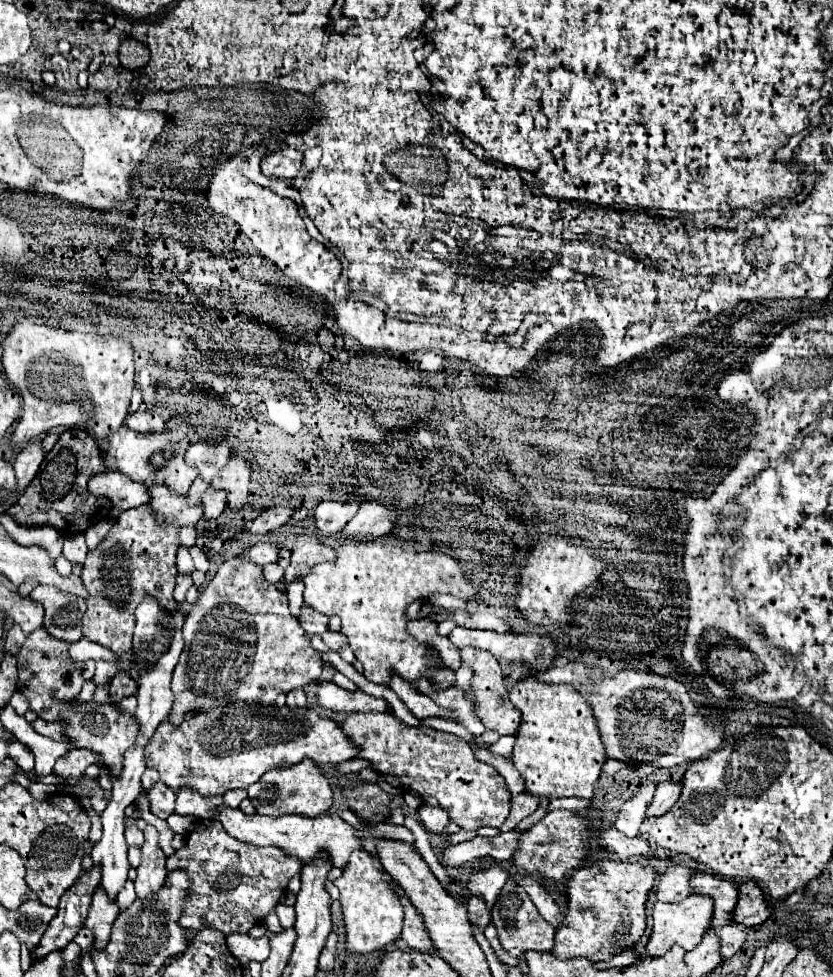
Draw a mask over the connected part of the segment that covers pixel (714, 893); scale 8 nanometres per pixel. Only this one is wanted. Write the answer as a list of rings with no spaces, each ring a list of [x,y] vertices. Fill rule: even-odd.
[[[695,870],[689,886],[693,894],[699,896],[709,896],[715,902],[713,908],[713,920],[711,926],[721,926],[721,924],[731,924],[729,914],[733,914],[733,906],[737,904],[737,886],[729,880],[721,880],[713,874],[705,874]]]

